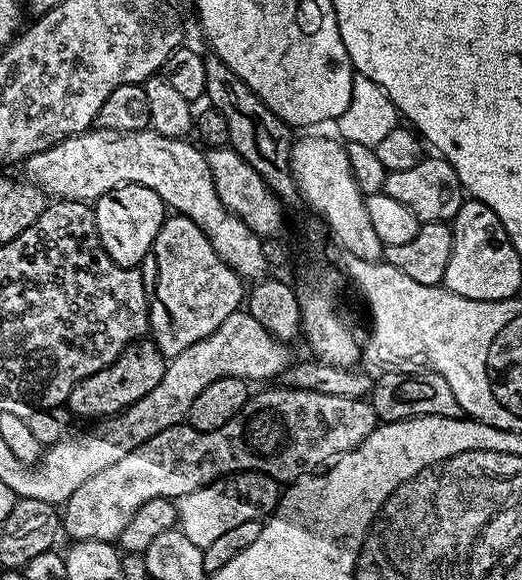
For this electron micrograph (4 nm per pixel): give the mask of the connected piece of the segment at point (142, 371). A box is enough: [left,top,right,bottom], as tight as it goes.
[65,341,168,420]

